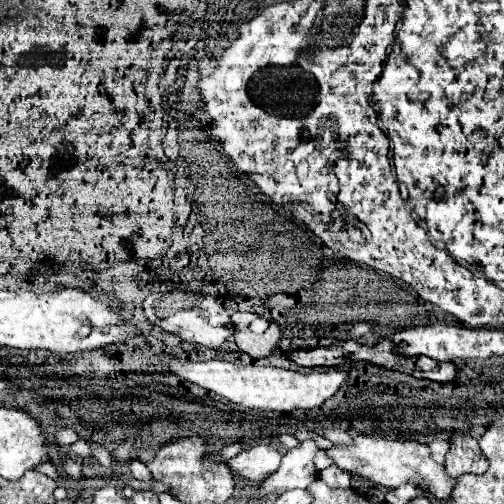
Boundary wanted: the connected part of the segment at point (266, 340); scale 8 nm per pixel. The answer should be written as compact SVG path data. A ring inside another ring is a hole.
M232 313L232 321L238 327L238 331L236 331L236 343L238 343L238 347L244 353L248 353L254 359L272 355L274 349L278 347L280 339L282 339L282 335L284 335L282 325L278 325L278 323L270 323L266 327L266 331L254 333L250 329L250 323L254 319L258 319L258 317L260 315L256 315L256 313Z

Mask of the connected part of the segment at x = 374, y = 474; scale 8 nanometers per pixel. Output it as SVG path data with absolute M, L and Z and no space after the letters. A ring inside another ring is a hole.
M356 435L350 445L334 443L330 449L326 449L326 455L342 469L350 473L360 473L364 477L370 477L374 483L384 487L398 487L402 483L412 483L418 489L428 487L432 495L446 499L452 491L454 481L446 475L444 467L438 465L430 457L428 445L422 445L418 441L394 441L384 437L372 437L372 435Z

